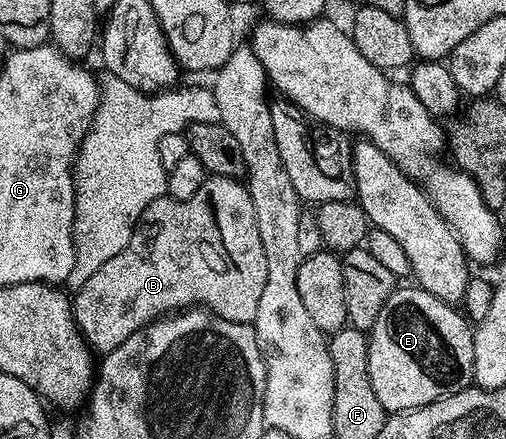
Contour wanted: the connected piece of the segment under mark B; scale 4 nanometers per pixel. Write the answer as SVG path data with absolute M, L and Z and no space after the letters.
M212 175L206 176L203 187L199 187L191 199L177 201L166 195L151 202L143 215L139 215L127 247L123 247L115 259L107 259L107 263L103 263L103 267L99 267L99 271L95 271L95 275L91 275L85 286L76 290L72 298L73 319L90 350L97 355L109 353L135 331L151 324L158 317L190 307L204 307L235 323L252 323L259 307L259 295L263 295L263 287L256 280L237 281L235 261L229 257L233 253L229 248L230 243L241 245L245 241L246 214L251 210L248 188L238 178Z

